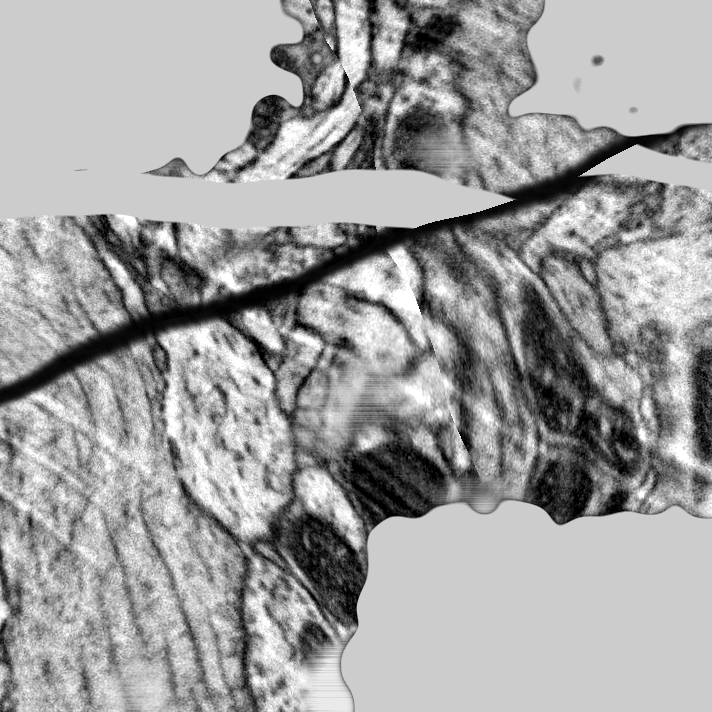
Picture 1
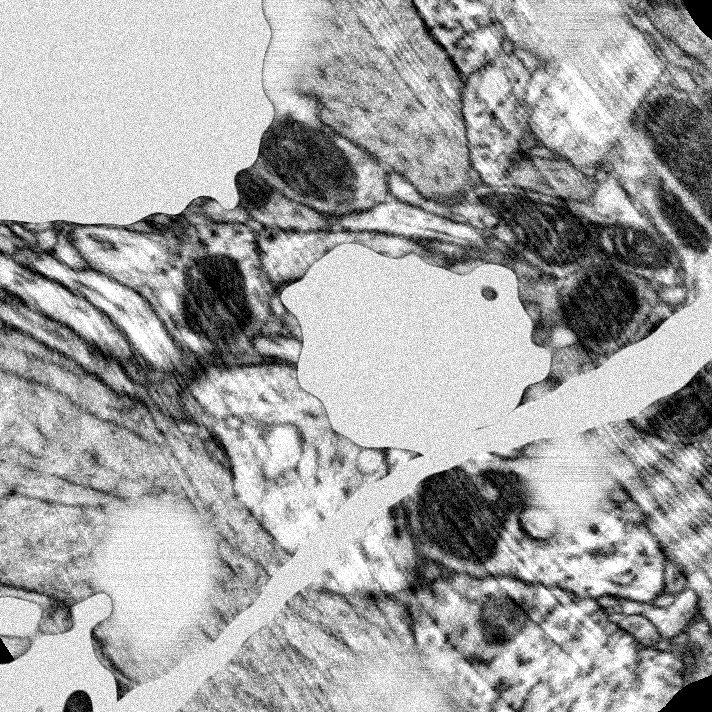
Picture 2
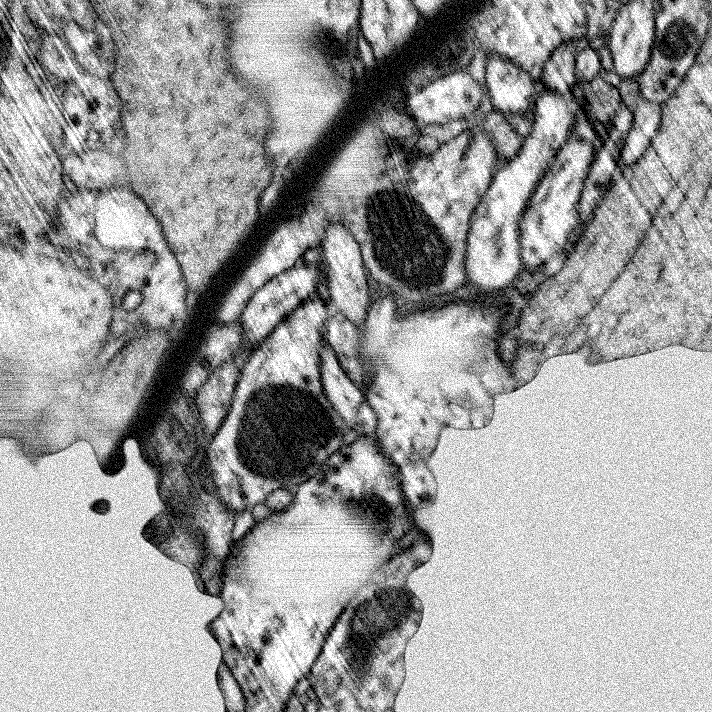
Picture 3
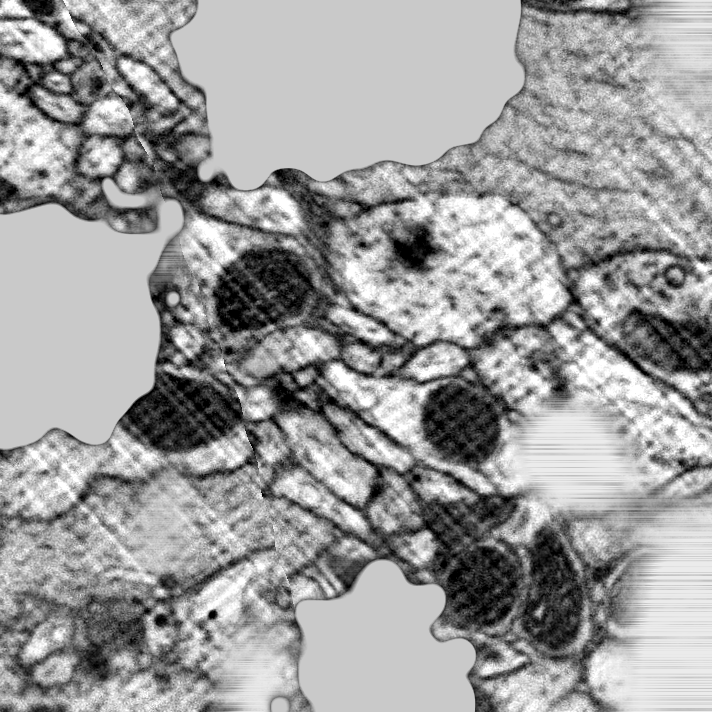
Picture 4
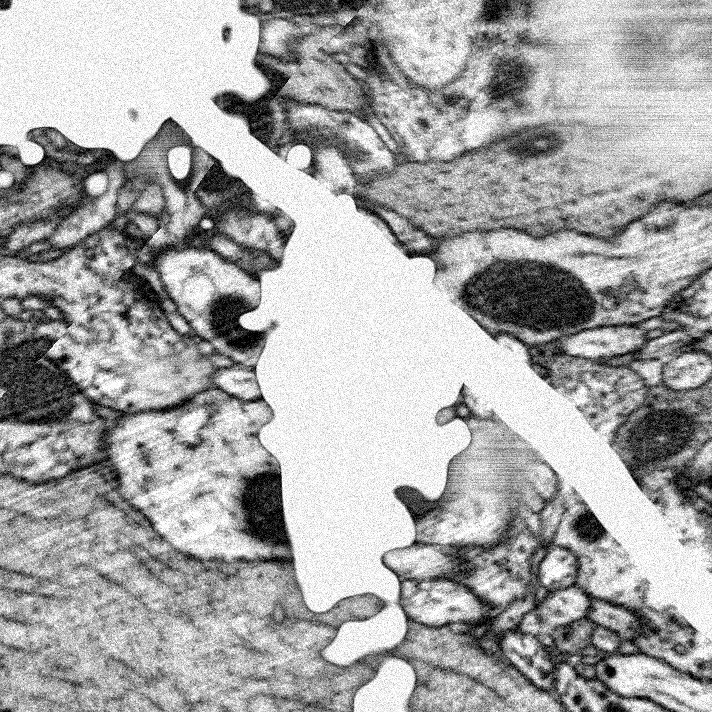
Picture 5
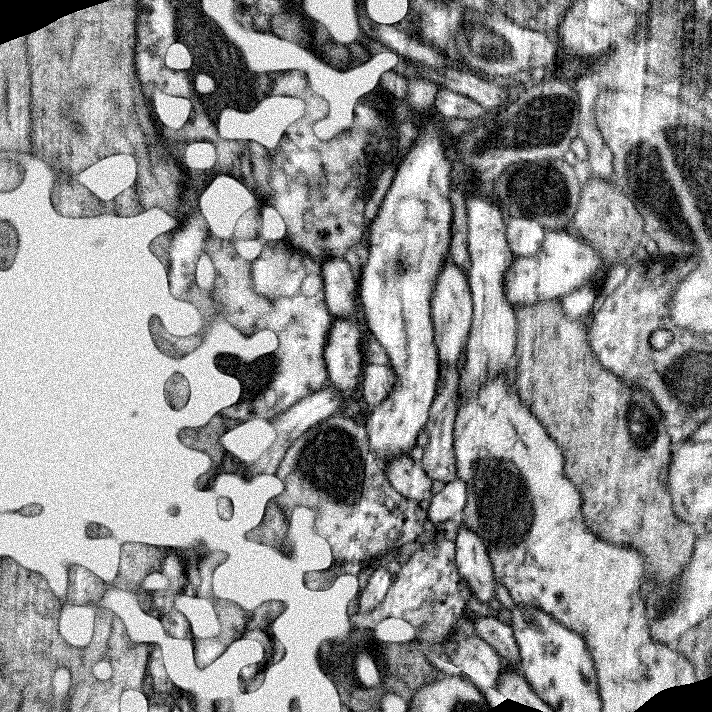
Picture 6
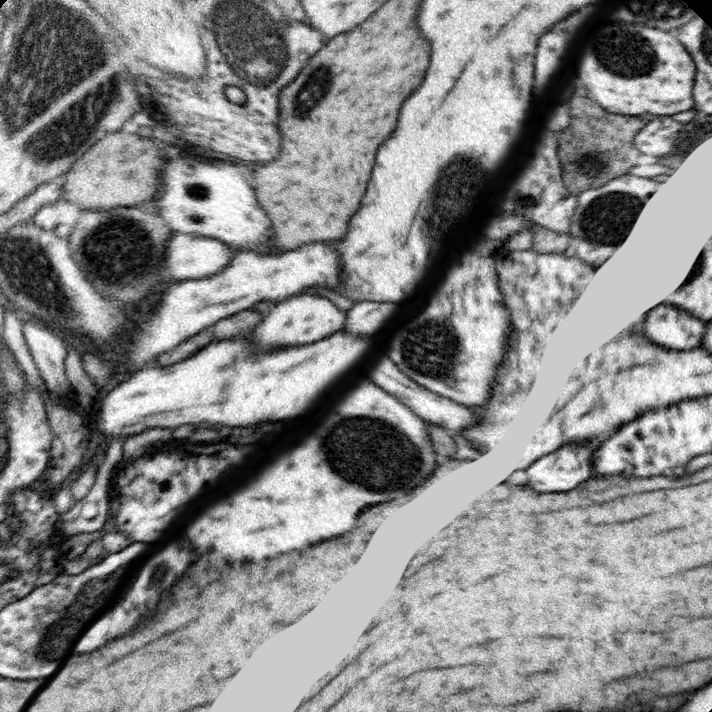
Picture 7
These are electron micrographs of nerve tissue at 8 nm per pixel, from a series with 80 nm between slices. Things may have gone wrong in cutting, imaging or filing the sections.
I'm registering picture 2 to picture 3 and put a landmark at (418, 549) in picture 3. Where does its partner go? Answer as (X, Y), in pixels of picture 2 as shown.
(446, 594)

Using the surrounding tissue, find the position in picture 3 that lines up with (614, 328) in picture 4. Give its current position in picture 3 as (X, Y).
(385, 587)

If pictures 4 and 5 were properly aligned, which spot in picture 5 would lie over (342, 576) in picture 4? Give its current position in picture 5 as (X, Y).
(377, 155)

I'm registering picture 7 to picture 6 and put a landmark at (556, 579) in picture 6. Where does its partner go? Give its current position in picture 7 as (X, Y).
(491, 86)

